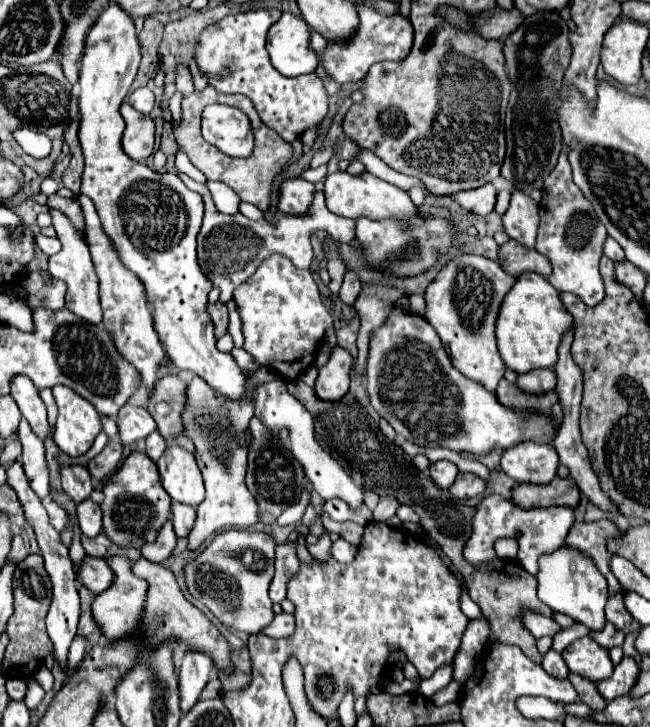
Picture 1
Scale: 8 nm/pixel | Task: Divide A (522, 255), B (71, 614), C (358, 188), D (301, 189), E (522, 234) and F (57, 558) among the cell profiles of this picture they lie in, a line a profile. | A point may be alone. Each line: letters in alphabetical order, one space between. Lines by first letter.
A
B F
C
D
E

